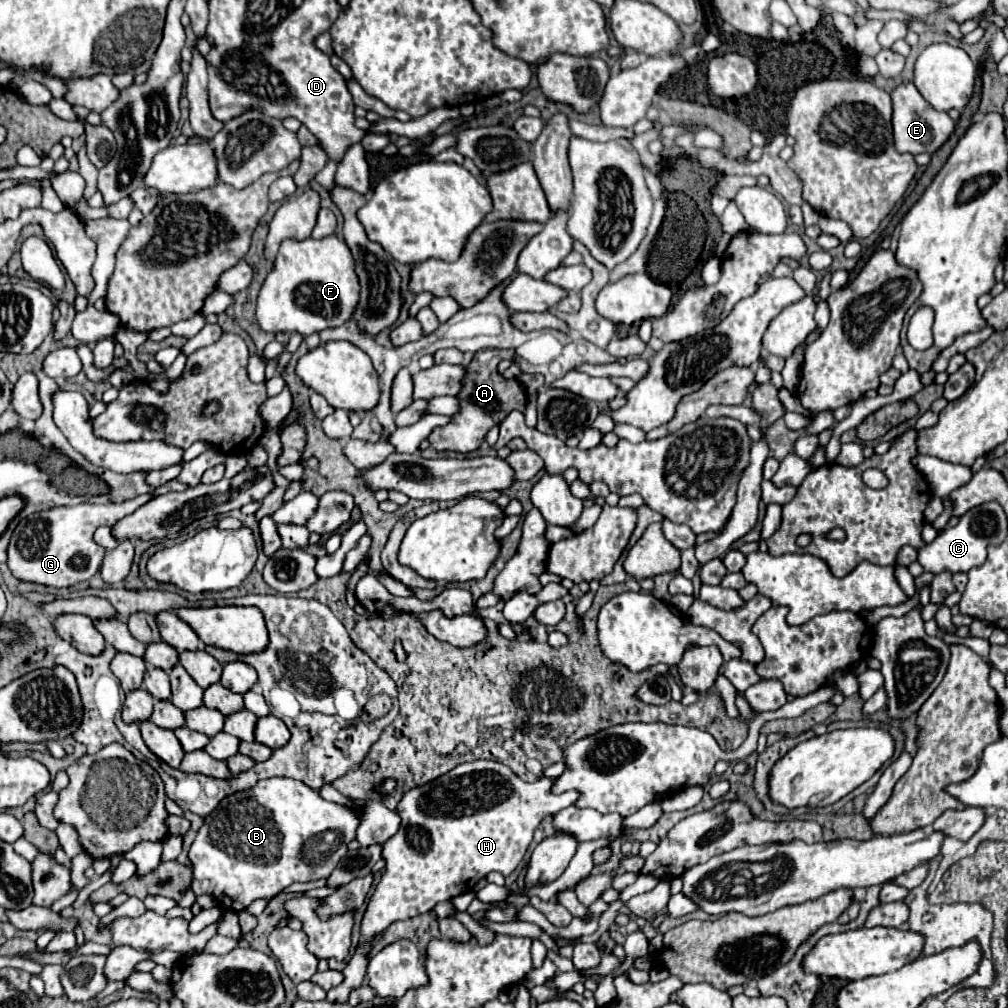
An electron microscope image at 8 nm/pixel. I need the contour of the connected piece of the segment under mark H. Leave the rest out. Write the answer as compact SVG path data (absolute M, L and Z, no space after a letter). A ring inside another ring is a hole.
M475 759L475 761L457 765L455 769L437 777L431 783L409 789L397 805L397 813L401 817L401 829L387 843L383 843L381 855L385 859L385 873L381 875L381 881L375 887L375 891L367 903L367 911L361 919L359 945L357 945L353 957L349 959L347 967L343 969L343 977L345 977L343 983L339 987L327 991L327 1001L347 1003L351 991L365 983L369 953L373 949L371 941L379 933L383 933L391 923L405 921L405 919L417 917L421 913L429 913L429 911L433 911L433 907L439 901L447 901L461 893L473 891L477 881L481 877L487 877L487 873L491 873L491 871L499 871L505 877L509 873L513 873L517 869L517 865L521 863L537 825L545 817L555 815L557 811L573 805L575 799L579 797L577 791L565 791L561 795L553 795L551 783L555 783L555 779L547 779L547 777L527 783L527 781L519 779L507 765L503 765L499 761Z

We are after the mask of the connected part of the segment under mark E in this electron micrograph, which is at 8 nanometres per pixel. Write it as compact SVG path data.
M903 83L893 89L891 93L893 99L893 137L895 137L895 149L899 153L935 153L953 133L955 123L947 113L935 111L917 91L913 83Z

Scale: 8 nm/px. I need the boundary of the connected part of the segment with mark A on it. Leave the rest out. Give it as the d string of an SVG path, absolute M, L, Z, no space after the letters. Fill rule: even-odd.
M483 349L475 353L473 361L465 369L465 377L461 379L461 391L457 393L459 411L451 415L451 421L447 425L435 427L427 437L427 441L435 451L457 451L457 453L475 451L483 443L487 431L493 425L499 425L513 409L525 411L527 395L521 383L517 379L505 379L497 371L497 363L501 359L513 357L513 353L515 349Z

